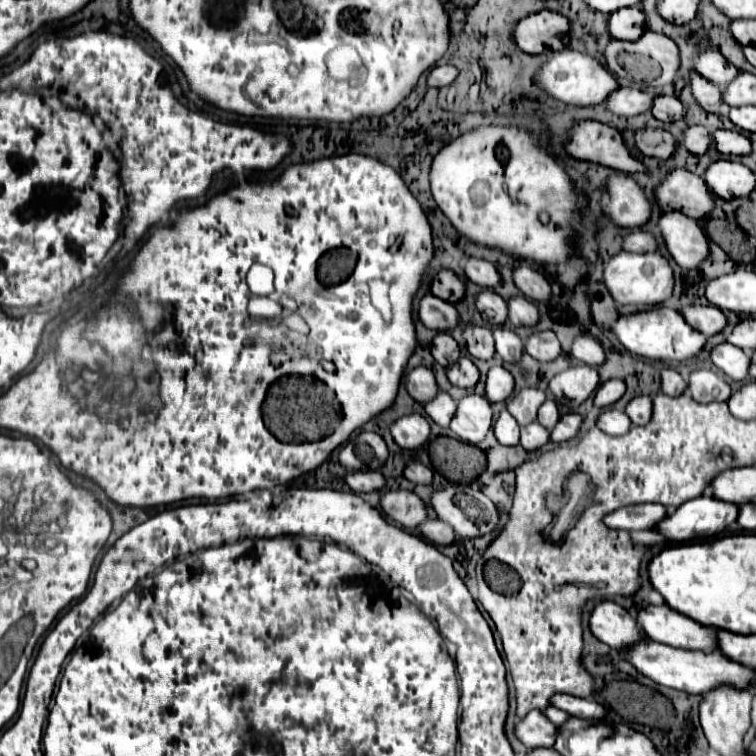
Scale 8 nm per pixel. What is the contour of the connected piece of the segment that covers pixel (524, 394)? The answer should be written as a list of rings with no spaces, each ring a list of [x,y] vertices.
[[[524,387],[506,399],[506,409],[520,425],[528,425],[528,421],[536,419],[538,405],[542,405],[544,399],[546,399],[546,393],[542,389]]]

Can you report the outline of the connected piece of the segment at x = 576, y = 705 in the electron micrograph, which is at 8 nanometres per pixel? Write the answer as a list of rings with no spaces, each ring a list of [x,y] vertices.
[[[556,693],[550,697],[550,705],[566,711],[568,715],[576,715],[576,717],[604,717],[606,709],[596,703],[594,699],[578,699],[574,695],[564,695],[564,693]]]

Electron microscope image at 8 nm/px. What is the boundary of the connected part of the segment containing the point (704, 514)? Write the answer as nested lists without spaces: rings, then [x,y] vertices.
[[[700,495],[668,513],[656,525],[656,531],[670,541],[704,539],[722,533],[730,523],[736,521],[736,517],[736,505],[726,505],[722,501],[714,501],[714,497]]]

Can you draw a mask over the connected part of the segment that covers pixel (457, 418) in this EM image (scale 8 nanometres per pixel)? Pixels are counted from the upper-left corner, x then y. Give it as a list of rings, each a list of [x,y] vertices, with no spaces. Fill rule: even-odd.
[[[470,391],[458,401],[458,411],[450,423],[450,429],[456,433],[460,441],[478,445],[480,441],[484,441],[490,425],[492,425],[490,401],[486,401],[484,395]]]

